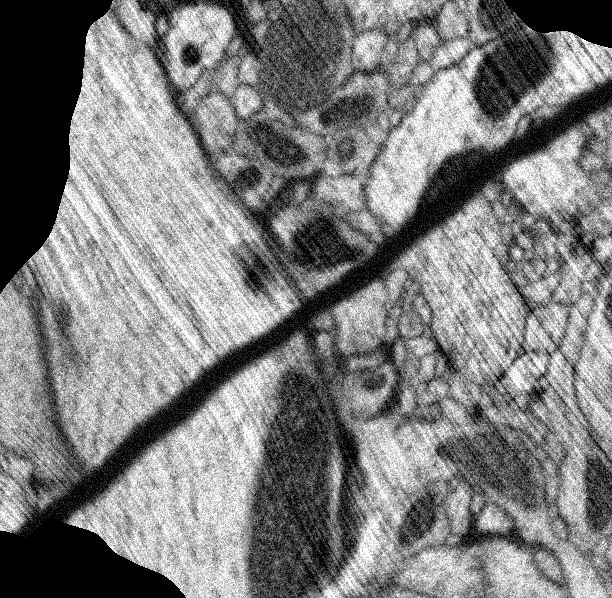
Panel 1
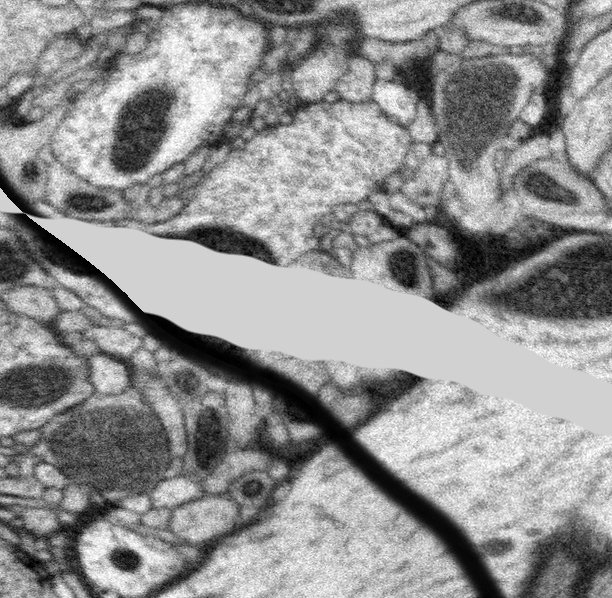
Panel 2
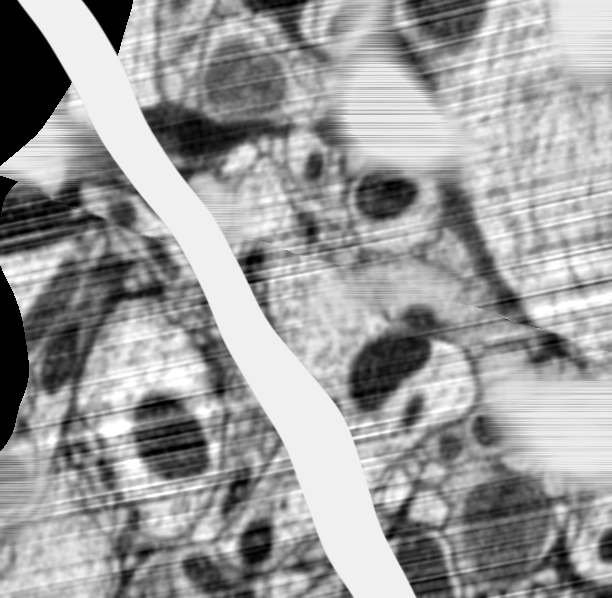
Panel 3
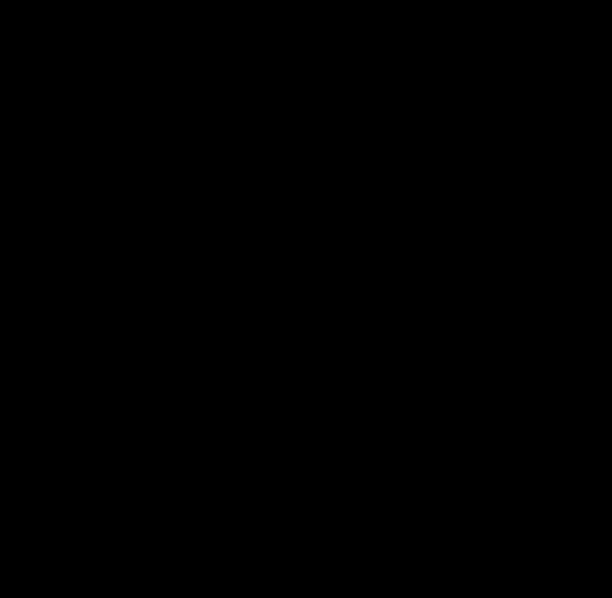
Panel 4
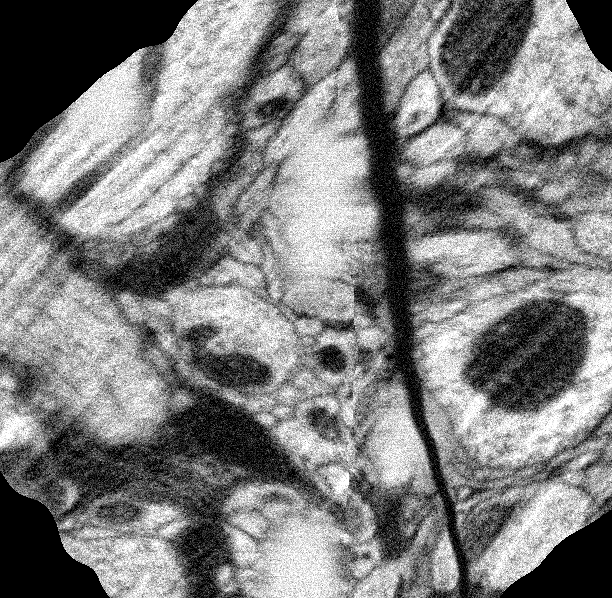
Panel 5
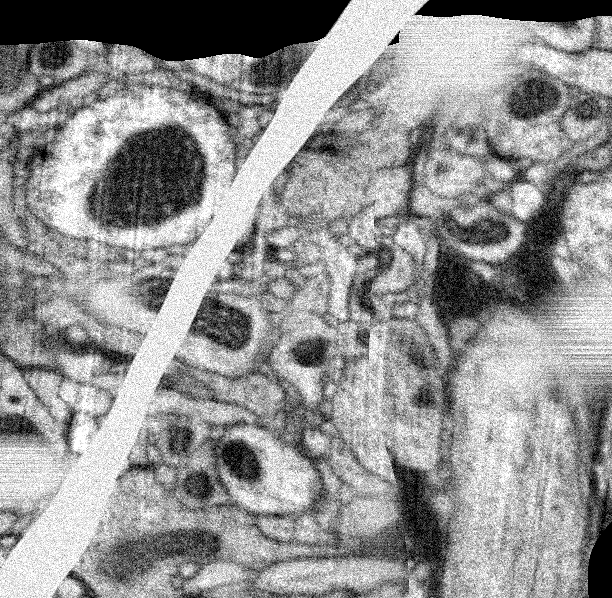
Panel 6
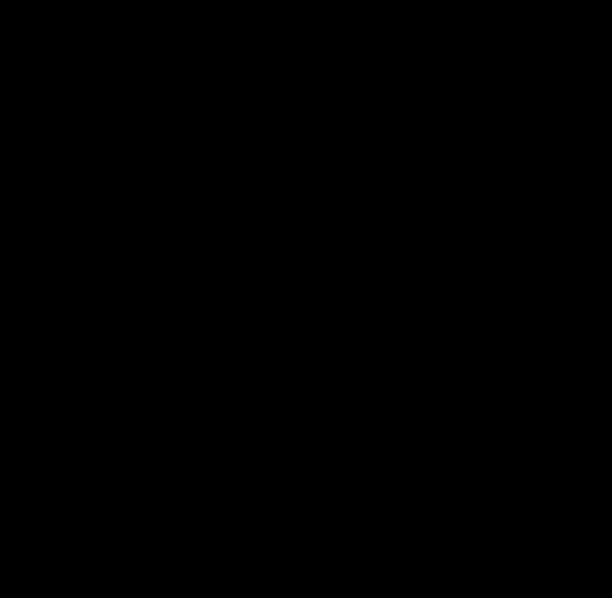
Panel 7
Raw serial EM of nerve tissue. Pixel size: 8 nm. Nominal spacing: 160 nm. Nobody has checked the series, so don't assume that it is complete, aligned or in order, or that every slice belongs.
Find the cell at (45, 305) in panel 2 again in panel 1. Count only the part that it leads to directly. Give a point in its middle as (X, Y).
(452, 20)

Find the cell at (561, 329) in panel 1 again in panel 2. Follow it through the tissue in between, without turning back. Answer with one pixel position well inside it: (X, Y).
(357, 85)

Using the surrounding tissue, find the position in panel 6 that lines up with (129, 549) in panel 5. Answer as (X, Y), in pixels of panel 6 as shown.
(587, 249)

